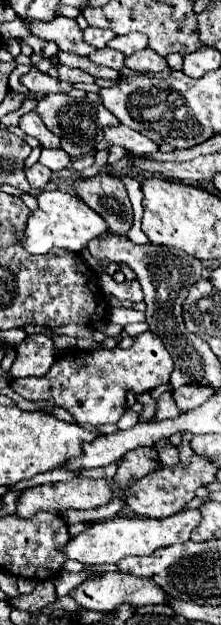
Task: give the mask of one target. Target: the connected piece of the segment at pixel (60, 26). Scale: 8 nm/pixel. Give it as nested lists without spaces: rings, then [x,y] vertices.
[[[58,16],[52,22],[28,22],[28,24],[30,24],[34,36],[40,36],[40,38],[56,42],[58,48],[64,50],[64,52],[90,56],[96,50],[88,42],[84,42],[82,30],[80,30],[78,22],[72,20],[72,18]]]

